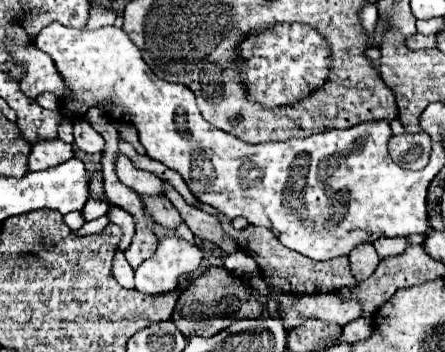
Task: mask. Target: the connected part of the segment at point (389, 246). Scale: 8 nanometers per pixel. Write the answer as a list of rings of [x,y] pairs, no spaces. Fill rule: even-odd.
[[[378,238],[374,242],[374,248],[378,252],[380,258],[388,258],[388,256],[396,256],[400,252],[404,252],[404,248],[408,246],[406,238]]]

